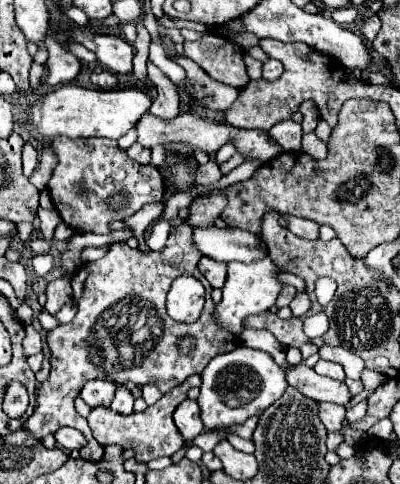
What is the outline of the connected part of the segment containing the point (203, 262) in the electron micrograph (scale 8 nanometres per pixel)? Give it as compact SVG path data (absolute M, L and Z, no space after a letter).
M204 255L204 257L200 259L200 263L198 263L198 269L200 269L200 273L208 279L208 283L210 283L212 287L220 287L220 289L222 289L224 281L226 281L226 263L208 259L208 257Z

